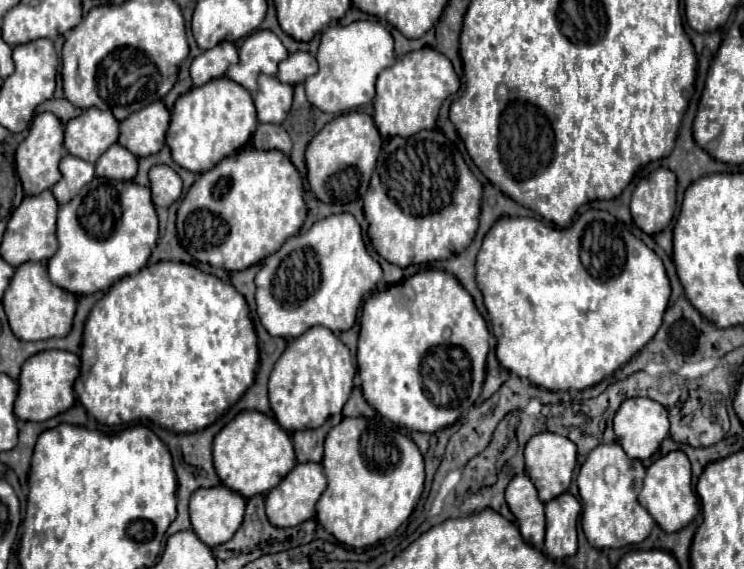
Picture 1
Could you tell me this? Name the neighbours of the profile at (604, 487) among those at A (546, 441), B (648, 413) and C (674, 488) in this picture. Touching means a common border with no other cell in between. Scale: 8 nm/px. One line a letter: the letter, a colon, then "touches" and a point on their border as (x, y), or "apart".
A: touches (576, 470)
B: touches (626, 453)
C: touches (643, 505)

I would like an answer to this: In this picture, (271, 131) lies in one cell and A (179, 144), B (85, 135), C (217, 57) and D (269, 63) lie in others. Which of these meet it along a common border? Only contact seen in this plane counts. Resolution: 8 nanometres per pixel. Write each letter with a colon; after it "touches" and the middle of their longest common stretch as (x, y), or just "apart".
A: touches (253, 133)
B: apart
C: apart
D: apart

